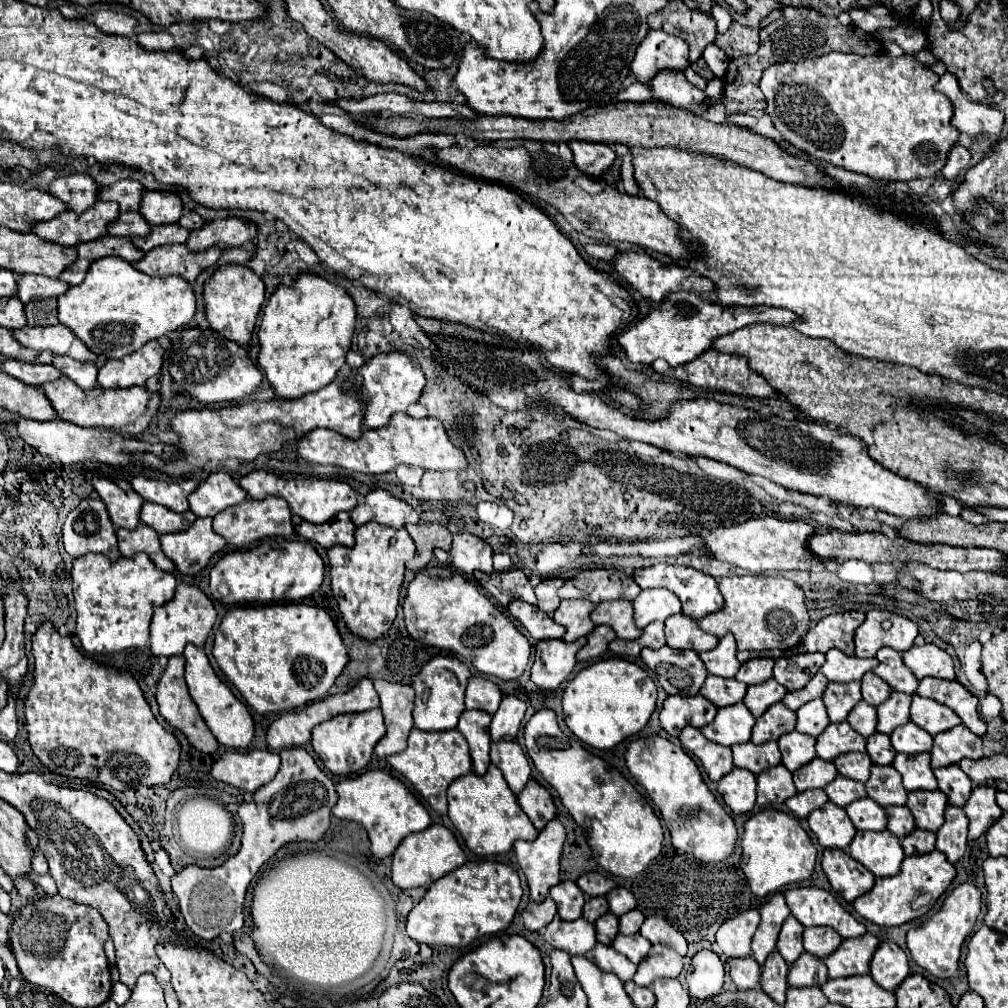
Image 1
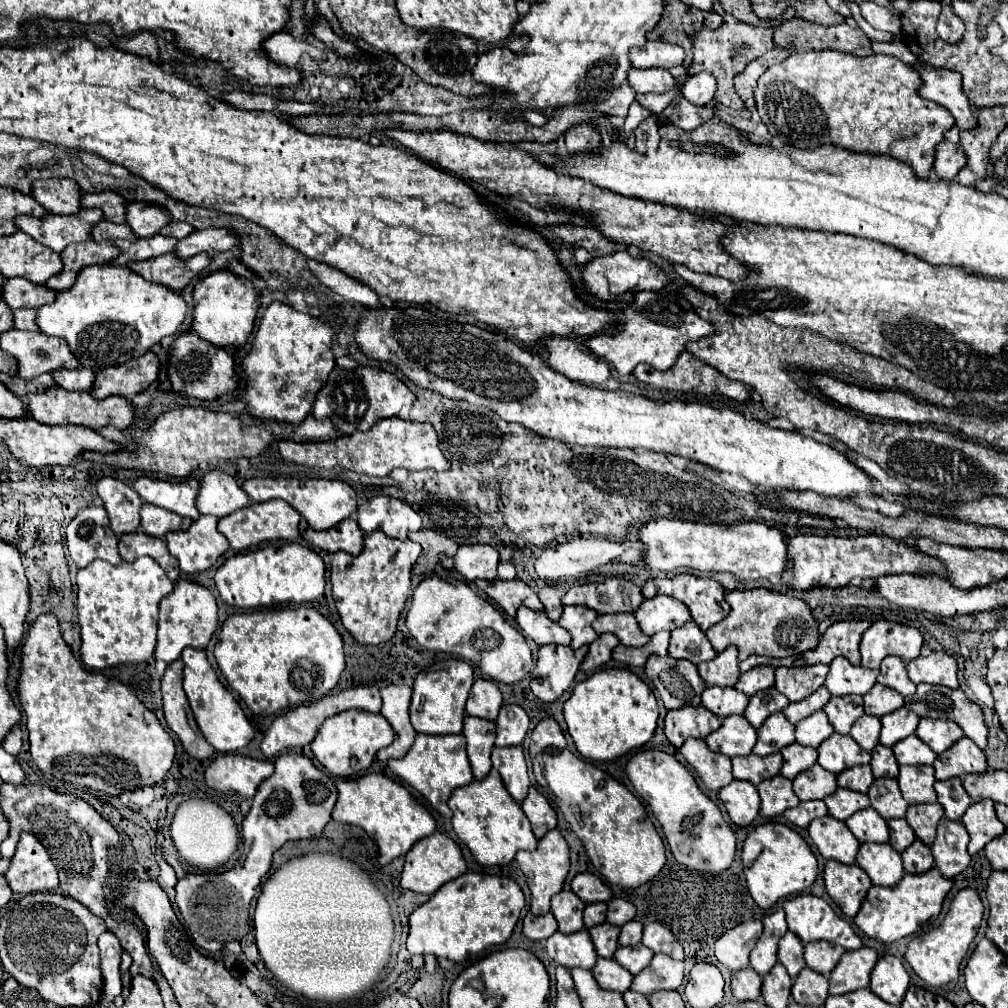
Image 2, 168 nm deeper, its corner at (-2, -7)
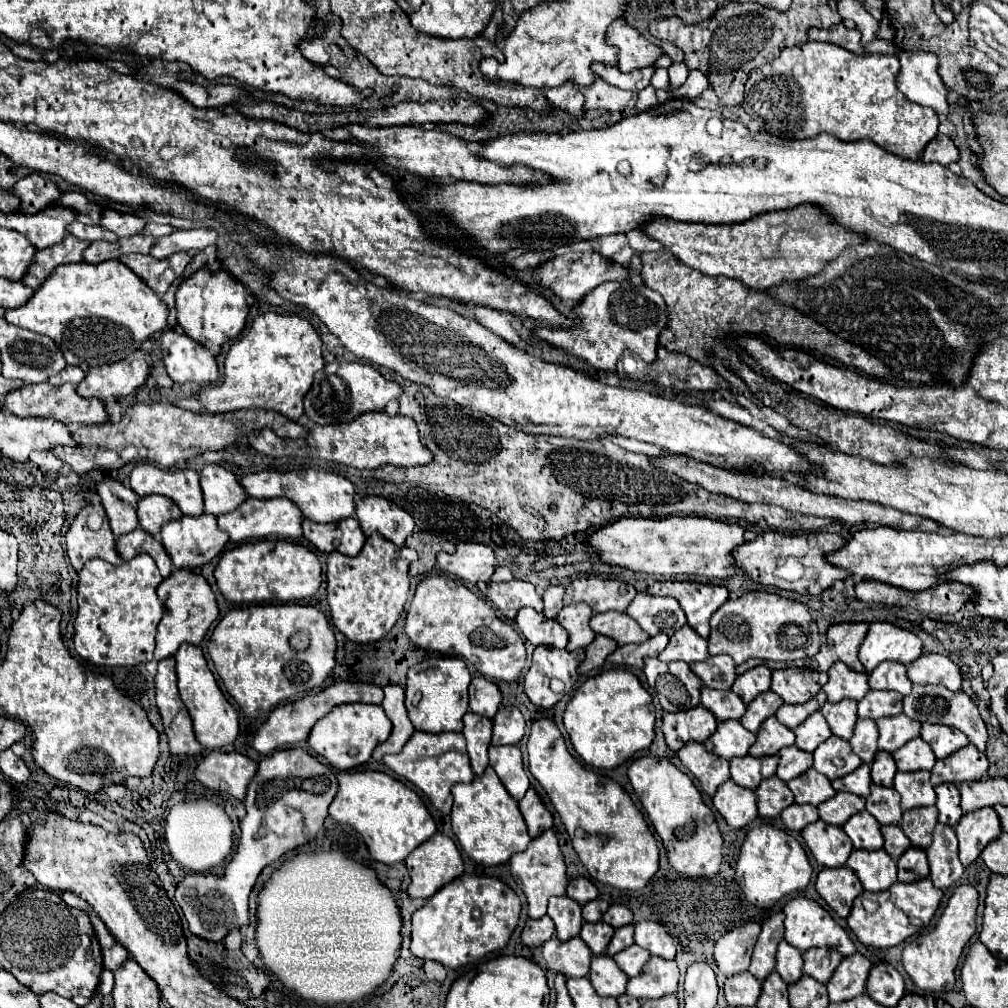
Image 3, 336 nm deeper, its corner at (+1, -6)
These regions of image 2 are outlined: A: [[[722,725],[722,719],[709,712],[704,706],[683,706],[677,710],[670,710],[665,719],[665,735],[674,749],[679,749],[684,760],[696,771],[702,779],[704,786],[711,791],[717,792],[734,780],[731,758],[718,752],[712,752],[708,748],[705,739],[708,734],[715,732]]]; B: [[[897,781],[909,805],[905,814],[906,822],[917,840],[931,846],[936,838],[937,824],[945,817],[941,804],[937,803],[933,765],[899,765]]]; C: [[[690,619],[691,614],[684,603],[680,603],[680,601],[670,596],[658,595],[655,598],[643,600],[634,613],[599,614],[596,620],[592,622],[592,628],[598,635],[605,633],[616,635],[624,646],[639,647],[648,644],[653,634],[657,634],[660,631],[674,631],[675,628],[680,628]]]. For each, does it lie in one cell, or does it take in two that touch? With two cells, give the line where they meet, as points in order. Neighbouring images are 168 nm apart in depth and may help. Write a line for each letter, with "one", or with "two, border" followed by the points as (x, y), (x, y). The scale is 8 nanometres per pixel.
A: two, border (704, 739), (689, 737), (679, 748)
B: two, border (936, 803), (922, 802), (909, 805)
C: two, border (634, 613), (637, 624), (650, 637)

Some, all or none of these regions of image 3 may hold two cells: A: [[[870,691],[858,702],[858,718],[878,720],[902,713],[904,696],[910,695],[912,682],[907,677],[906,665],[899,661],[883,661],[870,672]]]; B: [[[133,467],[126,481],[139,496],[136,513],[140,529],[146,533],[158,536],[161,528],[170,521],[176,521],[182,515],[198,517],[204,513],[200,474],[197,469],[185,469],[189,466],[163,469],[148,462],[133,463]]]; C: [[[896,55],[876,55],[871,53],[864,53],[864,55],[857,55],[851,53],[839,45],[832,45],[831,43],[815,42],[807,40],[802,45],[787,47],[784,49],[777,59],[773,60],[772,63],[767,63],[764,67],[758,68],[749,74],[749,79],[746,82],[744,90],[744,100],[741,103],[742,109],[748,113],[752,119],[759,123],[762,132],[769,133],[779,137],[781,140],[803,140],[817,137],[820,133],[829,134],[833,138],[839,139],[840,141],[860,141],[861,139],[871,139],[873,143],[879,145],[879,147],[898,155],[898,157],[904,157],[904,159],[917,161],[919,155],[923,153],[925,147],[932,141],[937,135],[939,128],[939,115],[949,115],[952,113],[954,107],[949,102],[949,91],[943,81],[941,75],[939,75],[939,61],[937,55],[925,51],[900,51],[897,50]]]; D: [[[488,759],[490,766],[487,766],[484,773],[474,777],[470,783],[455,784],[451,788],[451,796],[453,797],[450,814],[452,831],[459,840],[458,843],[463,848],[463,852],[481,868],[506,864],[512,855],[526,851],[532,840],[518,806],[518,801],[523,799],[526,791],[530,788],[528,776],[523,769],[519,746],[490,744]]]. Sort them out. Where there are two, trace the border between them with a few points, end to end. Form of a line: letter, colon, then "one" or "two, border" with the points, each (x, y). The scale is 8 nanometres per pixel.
A: two, border (870, 690), (873, 688), (894, 690), (903, 696)
B: two, border (139, 498), (149, 494), (168, 497), (176, 504), (182, 514)
C: two, border (896, 55), (900, 63), (896, 76), (898, 88), (912, 102), (930, 106), (938, 113)
D: two, border (490, 765), (504, 788), (517, 801)

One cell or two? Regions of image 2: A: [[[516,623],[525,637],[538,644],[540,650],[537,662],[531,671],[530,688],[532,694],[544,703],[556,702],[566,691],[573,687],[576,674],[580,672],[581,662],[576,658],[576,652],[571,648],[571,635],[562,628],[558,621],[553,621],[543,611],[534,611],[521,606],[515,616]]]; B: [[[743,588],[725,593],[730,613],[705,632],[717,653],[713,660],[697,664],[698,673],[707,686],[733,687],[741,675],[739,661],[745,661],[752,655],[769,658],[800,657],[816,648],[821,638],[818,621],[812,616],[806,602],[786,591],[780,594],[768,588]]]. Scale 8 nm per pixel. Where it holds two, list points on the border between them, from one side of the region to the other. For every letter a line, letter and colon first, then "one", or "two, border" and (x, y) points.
A: two, border (568, 645), (548, 643), (539, 646)
B: two, border (717, 653), (728, 645), (733, 645), (738, 653), (737, 658), (739, 660)

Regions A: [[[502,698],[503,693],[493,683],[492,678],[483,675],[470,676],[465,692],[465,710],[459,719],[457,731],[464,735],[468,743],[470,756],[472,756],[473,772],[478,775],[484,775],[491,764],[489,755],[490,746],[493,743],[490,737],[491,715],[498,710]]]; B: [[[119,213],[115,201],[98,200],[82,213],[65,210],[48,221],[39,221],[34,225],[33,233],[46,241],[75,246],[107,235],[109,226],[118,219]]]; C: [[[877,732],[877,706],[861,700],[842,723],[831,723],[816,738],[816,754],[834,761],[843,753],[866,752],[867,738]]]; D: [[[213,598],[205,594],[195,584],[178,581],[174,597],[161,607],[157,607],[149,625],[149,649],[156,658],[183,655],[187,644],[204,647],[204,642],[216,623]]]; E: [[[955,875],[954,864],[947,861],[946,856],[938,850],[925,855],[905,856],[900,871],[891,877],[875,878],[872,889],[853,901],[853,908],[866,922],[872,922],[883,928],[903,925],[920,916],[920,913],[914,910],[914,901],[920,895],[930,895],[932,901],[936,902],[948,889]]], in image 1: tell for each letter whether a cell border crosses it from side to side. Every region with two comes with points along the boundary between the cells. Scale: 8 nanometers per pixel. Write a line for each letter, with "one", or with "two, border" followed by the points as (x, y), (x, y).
A: two, border (465, 710), (481, 709), (485, 710), (490, 716)
B: one
C: two, border (844, 720), (855, 729), (866, 738)
D: one
E: one

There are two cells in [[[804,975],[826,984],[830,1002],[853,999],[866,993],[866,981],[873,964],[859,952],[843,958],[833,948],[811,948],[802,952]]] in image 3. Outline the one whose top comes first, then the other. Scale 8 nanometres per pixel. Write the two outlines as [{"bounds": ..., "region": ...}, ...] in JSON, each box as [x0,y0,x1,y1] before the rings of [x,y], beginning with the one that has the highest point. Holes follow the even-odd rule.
[{"bounds":[802,948,843,984],"region":[[[811,948],[802,952],[804,975],[809,975],[826,984],[835,969],[840,965],[843,955],[833,948]]]},{"bounds":[826,952,872,1002],"region":[[[859,952],[843,958],[826,983],[830,1002],[847,1001],[866,993],[866,981],[872,966],[871,961]]]}]

